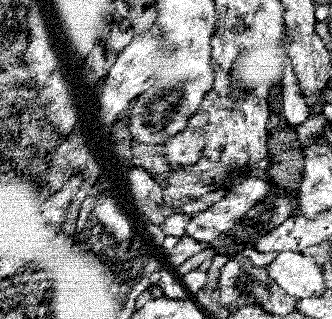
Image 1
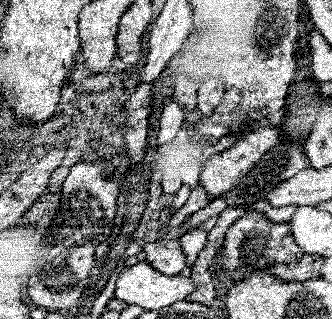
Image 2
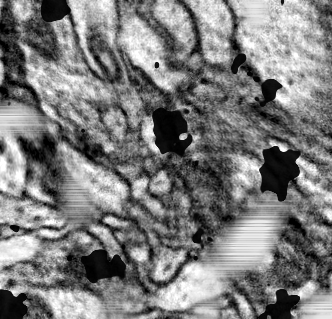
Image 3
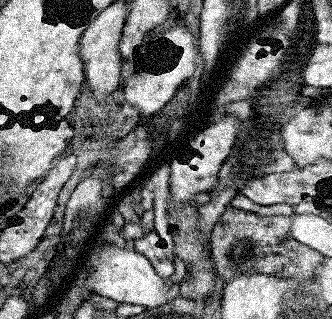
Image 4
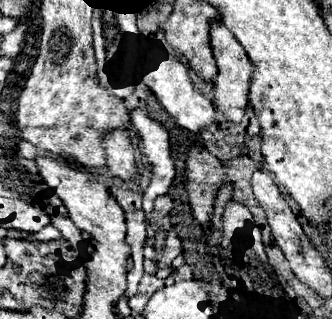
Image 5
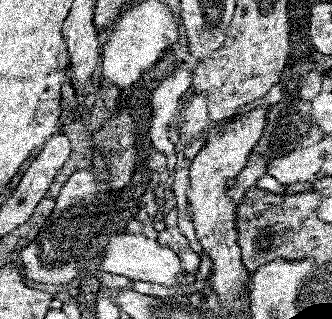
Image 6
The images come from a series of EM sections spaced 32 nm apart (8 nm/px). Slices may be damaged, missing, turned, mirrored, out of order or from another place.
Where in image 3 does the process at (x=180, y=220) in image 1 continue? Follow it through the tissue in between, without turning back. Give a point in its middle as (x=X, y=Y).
(x=138, y=184)

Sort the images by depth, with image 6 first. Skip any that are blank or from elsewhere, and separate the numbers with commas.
6, 5, 4, 3, 2, 1

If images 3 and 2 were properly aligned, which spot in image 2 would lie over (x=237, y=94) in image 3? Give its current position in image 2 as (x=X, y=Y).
(x=81, y=104)

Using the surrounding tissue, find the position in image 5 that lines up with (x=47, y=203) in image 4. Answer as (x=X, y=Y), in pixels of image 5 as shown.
(x=277, y=223)

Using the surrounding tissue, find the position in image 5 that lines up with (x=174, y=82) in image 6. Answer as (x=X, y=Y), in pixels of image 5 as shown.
(x=147, y=120)

